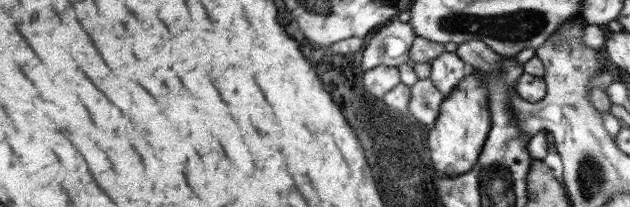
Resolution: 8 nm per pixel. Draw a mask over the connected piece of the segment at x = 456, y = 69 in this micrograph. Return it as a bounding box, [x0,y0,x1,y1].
[430,52,466,97]

